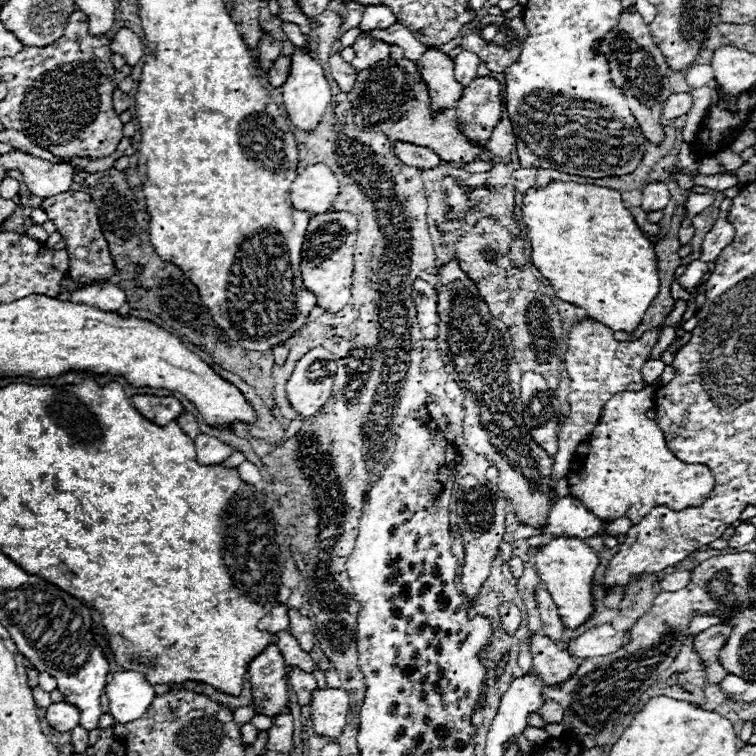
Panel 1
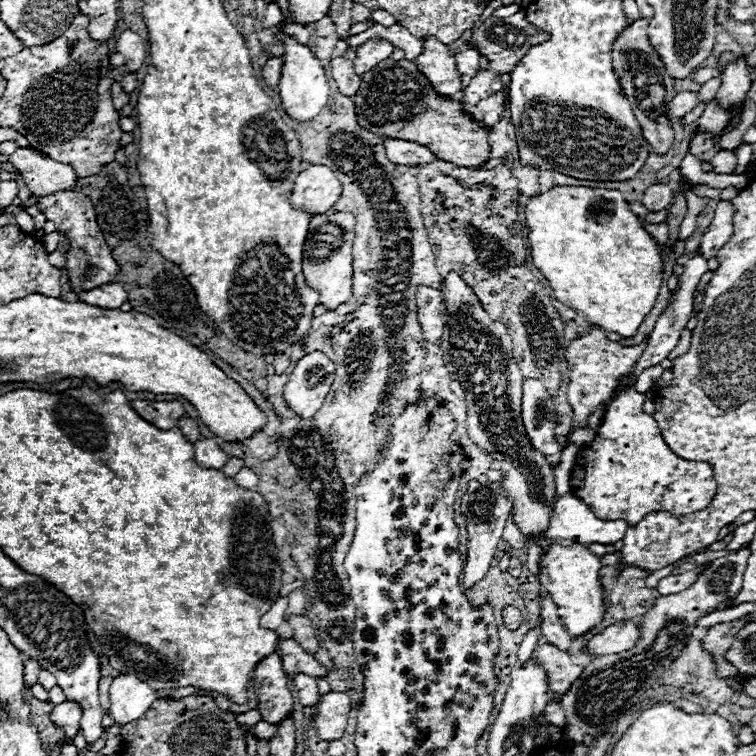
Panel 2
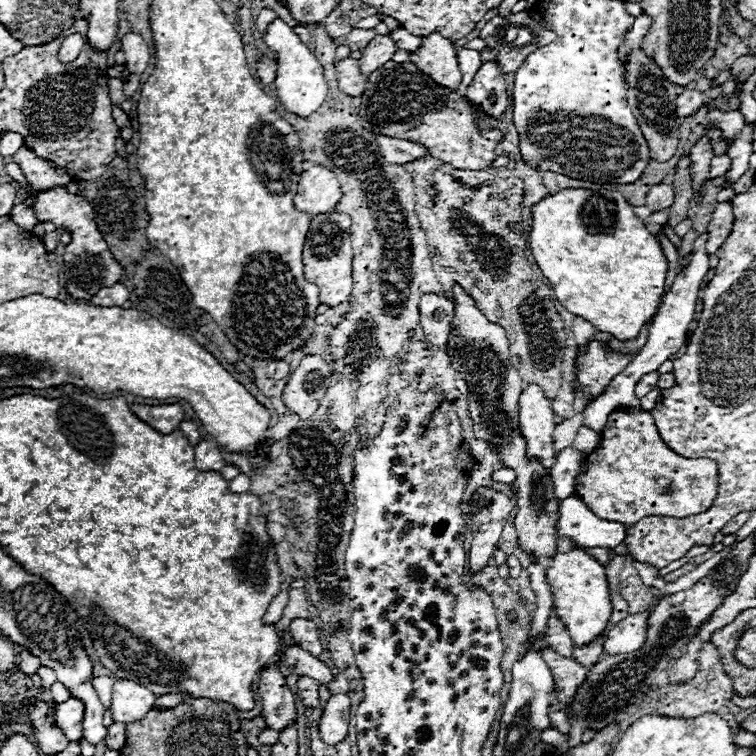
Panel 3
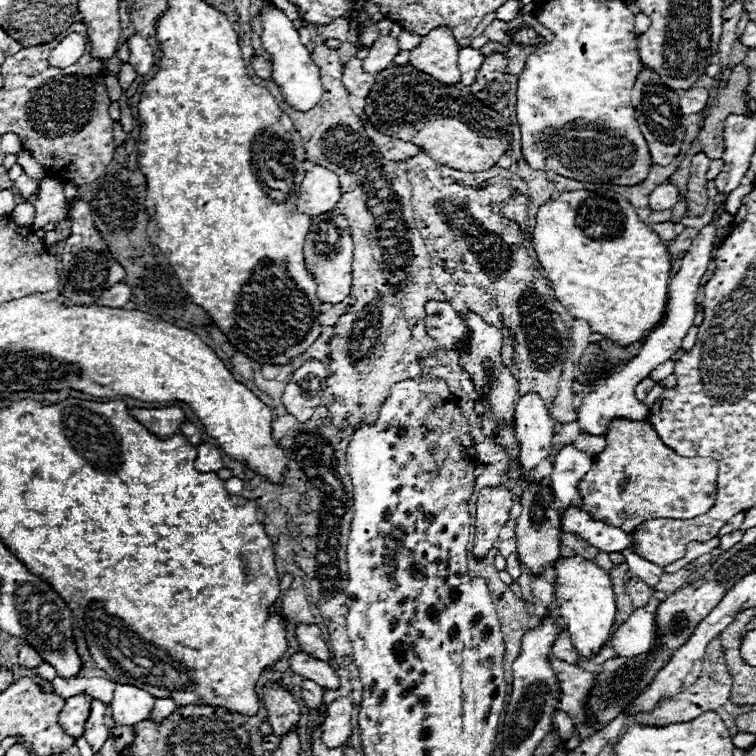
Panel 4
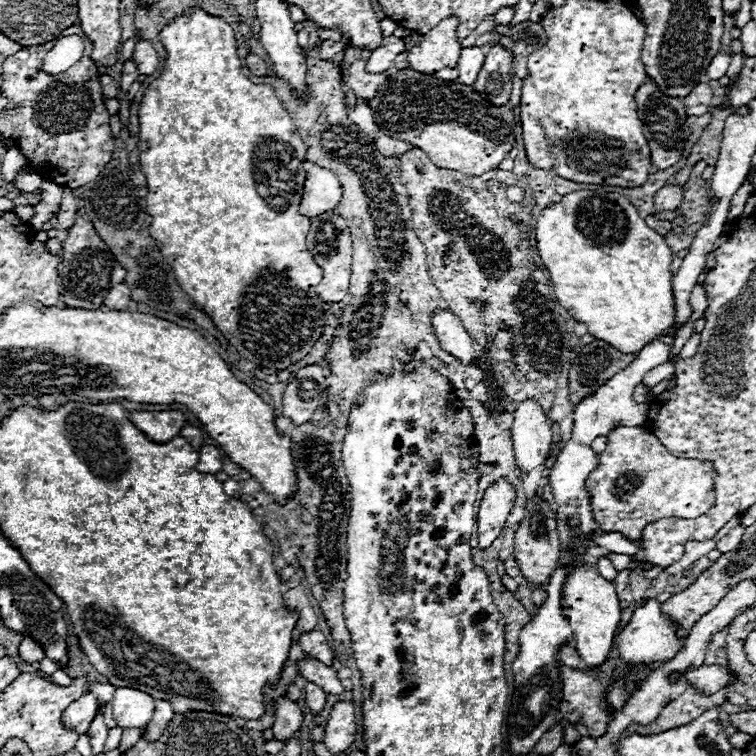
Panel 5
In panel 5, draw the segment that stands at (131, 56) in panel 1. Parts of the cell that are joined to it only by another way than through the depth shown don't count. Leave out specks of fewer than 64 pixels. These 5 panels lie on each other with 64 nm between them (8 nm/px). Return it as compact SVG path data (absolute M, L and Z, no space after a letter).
M138 40L136 42L132 60L138 68L138 74L152 74L160 66L158 54L156 54L156 50L152 48L152 44L148 40Z

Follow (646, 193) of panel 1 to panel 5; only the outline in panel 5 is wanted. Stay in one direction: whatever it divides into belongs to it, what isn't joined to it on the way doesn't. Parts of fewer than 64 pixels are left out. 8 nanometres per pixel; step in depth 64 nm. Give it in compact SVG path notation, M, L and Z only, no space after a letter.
M664 186L660 188L660 192L656 192L654 196L654 208L658 212L664 212L664 210L676 210L680 206L684 198L684 190L680 186Z

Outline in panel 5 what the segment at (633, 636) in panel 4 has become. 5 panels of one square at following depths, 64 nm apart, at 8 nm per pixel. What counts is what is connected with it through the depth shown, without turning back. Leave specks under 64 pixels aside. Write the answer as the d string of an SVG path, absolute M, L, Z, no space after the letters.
M648 600L644 606L640 606L630 622L616 634L616 640L614 640L614 646L618 648L620 656L626 660L626 662L632 662L632 664L654 664L654 662L666 662L670 658L674 658L674 654L682 648L682 640L678 640L674 636L674 628L672 624L668 622L668 618L660 612L660 602L658 600Z

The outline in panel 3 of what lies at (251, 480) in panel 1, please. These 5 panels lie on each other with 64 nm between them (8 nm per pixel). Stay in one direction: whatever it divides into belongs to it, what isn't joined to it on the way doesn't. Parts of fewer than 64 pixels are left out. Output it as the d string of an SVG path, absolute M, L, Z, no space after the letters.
M238 474L234 480L230 480L230 490L232 492L248 492L252 478L246 474Z

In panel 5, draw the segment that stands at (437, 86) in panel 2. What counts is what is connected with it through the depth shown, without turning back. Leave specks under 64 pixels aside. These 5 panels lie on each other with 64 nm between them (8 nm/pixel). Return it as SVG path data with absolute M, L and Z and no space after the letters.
M456 16L442 20L428 34L418 36L418 44L408 52L410 68L436 76L438 80L454 82L458 78L460 40L456 38Z

